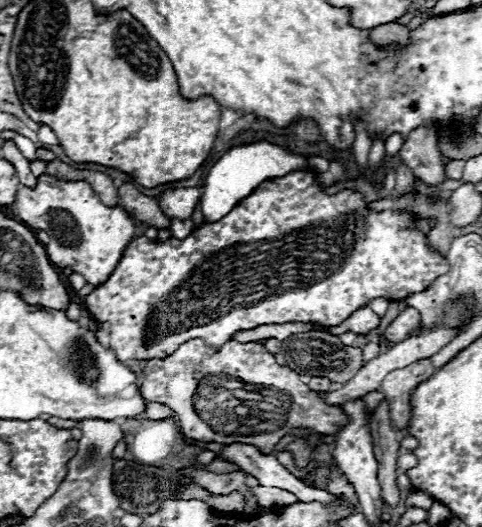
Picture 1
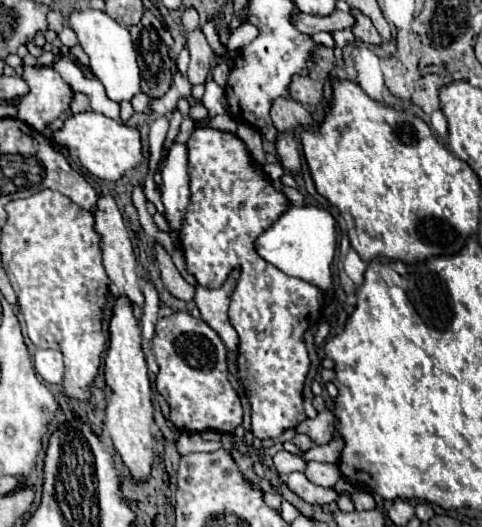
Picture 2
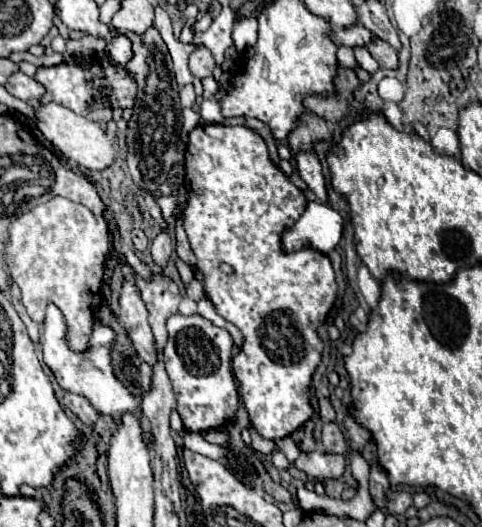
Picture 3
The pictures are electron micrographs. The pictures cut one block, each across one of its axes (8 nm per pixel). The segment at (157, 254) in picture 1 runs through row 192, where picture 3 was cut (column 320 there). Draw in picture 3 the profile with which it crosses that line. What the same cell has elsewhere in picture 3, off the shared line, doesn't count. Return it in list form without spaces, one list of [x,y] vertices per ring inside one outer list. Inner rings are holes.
[[[202,124],[202,126],[196,126],[190,132],[190,144],[186,146],[186,154],[184,156],[186,156],[184,170],[186,170],[186,190],[188,190],[188,202],[186,202],[186,208],[184,208],[184,230],[188,234],[188,240],[190,240],[190,246],[194,250],[194,254],[198,258],[198,264],[196,266],[204,274],[204,292],[206,292],[206,298],[214,304],[216,312],[222,318],[226,318],[228,322],[236,324],[240,328],[240,332],[244,334],[244,344],[242,344],[240,352],[232,360],[234,376],[240,380],[240,396],[242,396],[242,402],[246,406],[246,412],[248,412],[248,418],[250,418],[252,426],[258,430],[258,434],[262,438],[266,438],[266,440],[286,438],[292,432],[296,432],[298,428],[302,428],[312,418],[312,414],[314,414],[312,404],[310,404],[310,382],[312,382],[312,374],[314,374],[316,366],[322,360],[322,348],[324,348],[324,342],[318,336],[318,328],[324,324],[328,312],[332,310],[332,306],[336,302],[336,292],[338,292],[330,258],[326,254],[310,248],[310,246],[304,246],[298,252],[284,252],[282,250],[282,232],[294,226],[294,222],[302,216],[308,200],[302,194],[302,190],[298,190],[288,180],[288,176],[270,160],[266,142],[252,128],[248,128],[248,126],[224,126],[224,124]],[[222,262],[230,264],[230,268],[232,268],[230,274],[224,274],[220,270],[220,264]]]

